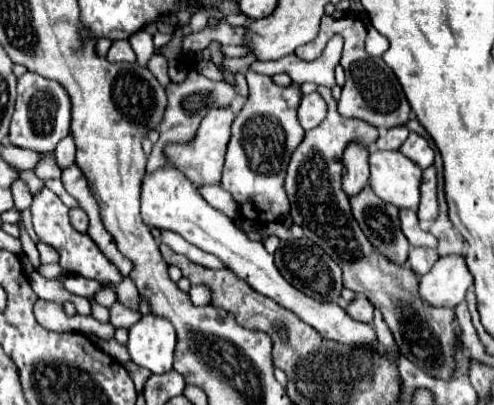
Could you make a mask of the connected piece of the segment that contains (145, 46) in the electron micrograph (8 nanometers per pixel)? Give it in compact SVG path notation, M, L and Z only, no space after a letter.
M139 30L137 34L133 34L129 38L135 54L137 54L137 64L147 68L147 62L149 58L155 54L155 46L153 46L153 40L151 40L151 34L147 34L145 30Z

